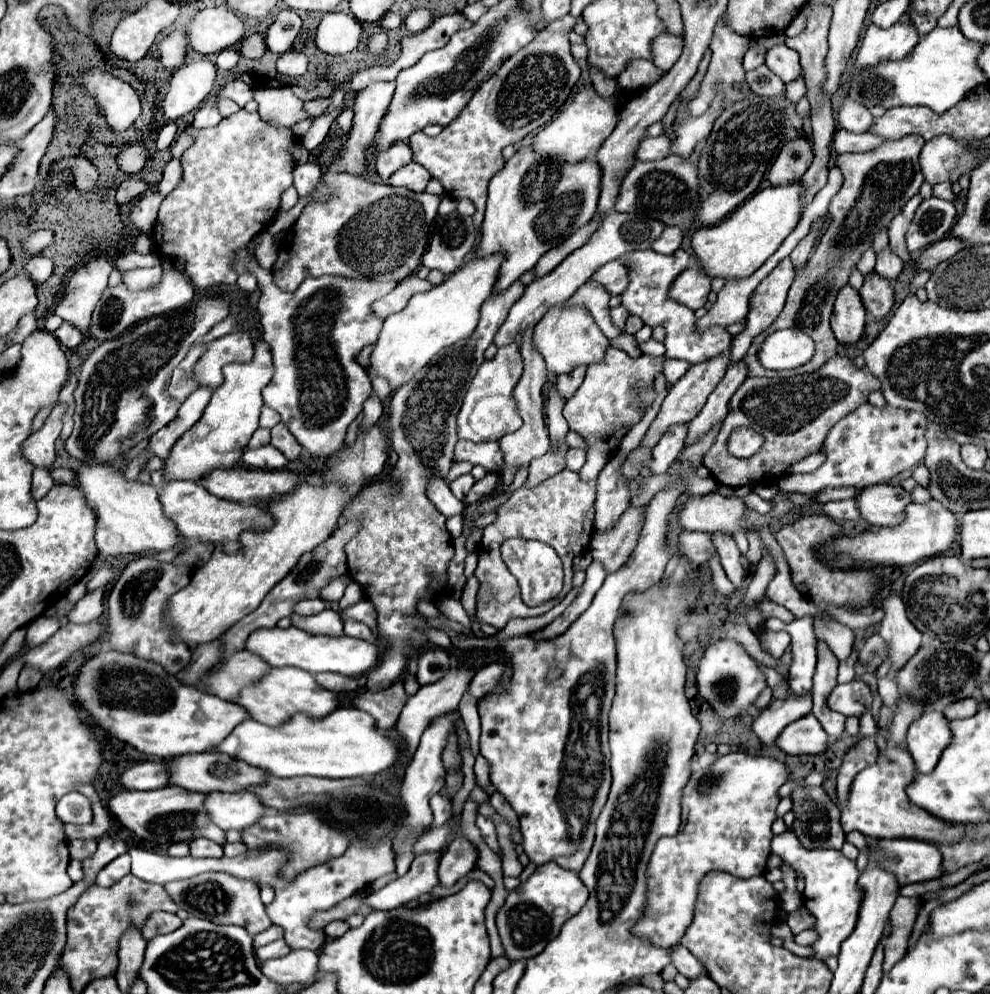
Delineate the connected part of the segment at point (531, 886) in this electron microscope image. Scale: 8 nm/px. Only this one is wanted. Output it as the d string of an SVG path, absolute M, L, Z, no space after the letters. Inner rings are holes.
M555 861L537 867L525 885L507 895L507 901L497 915L497 927L505 947L505 955L513 961L539 955L545 945L559 935L565 921L579 913L585 903L587 887L579 879L577 871L563 869Z

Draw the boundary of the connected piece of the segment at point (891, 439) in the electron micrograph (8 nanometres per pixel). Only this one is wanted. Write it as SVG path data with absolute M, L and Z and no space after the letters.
M863 403L853 413L843 417L837 425L833 425L833 429L827 433L823 443L827 461L813 473L781 477L779 487L783 491L817 493L825 487L851 485L857 489L865 489L869 485L887 483L891 477L923 461L927 449L925 427L927 417L923 417L923 413L895 409L891 405L887 405L885 409L877 409L871 407L871 403Z

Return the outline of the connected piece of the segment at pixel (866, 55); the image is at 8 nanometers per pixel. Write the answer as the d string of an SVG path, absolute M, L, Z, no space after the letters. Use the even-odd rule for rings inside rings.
M897 21L889 29L879 29L871 25L857 51L855 67L875 67L879 61L899 61L907 57L919 41L919 33L909 23Z

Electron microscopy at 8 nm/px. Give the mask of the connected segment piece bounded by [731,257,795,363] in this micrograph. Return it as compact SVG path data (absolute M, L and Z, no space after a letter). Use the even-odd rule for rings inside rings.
M785 257L773 273L759 283L759 289L753 291L749 297L749 317L747 317L747 327L733 337L733 347L731 347L731 363L741 361L753 341L761 331L765 331L781 313L785 305L787 291L793 283L793 265L791 259Z

